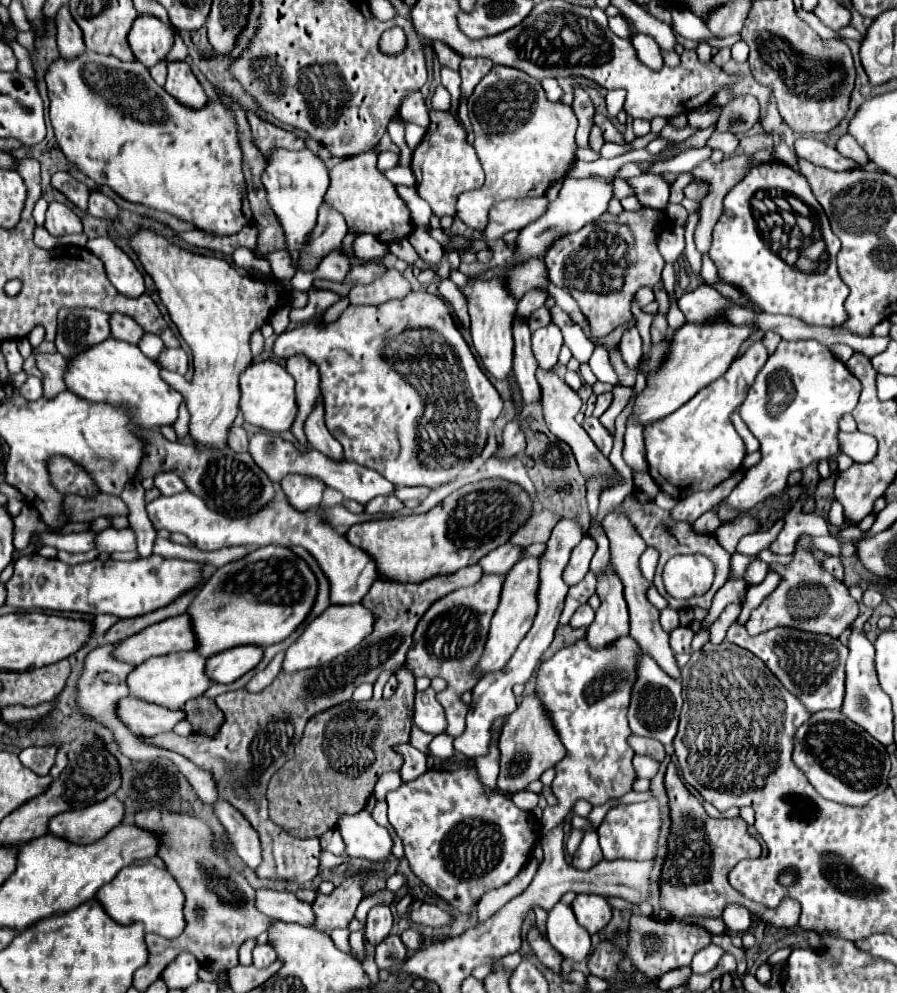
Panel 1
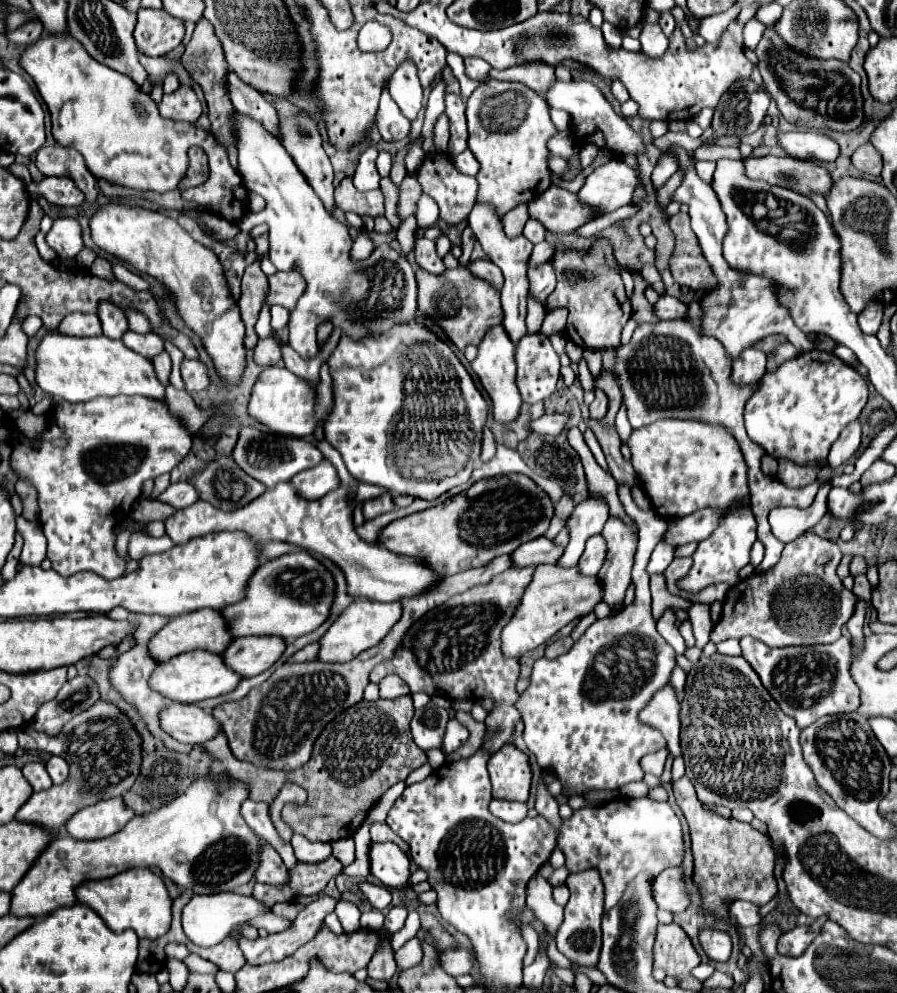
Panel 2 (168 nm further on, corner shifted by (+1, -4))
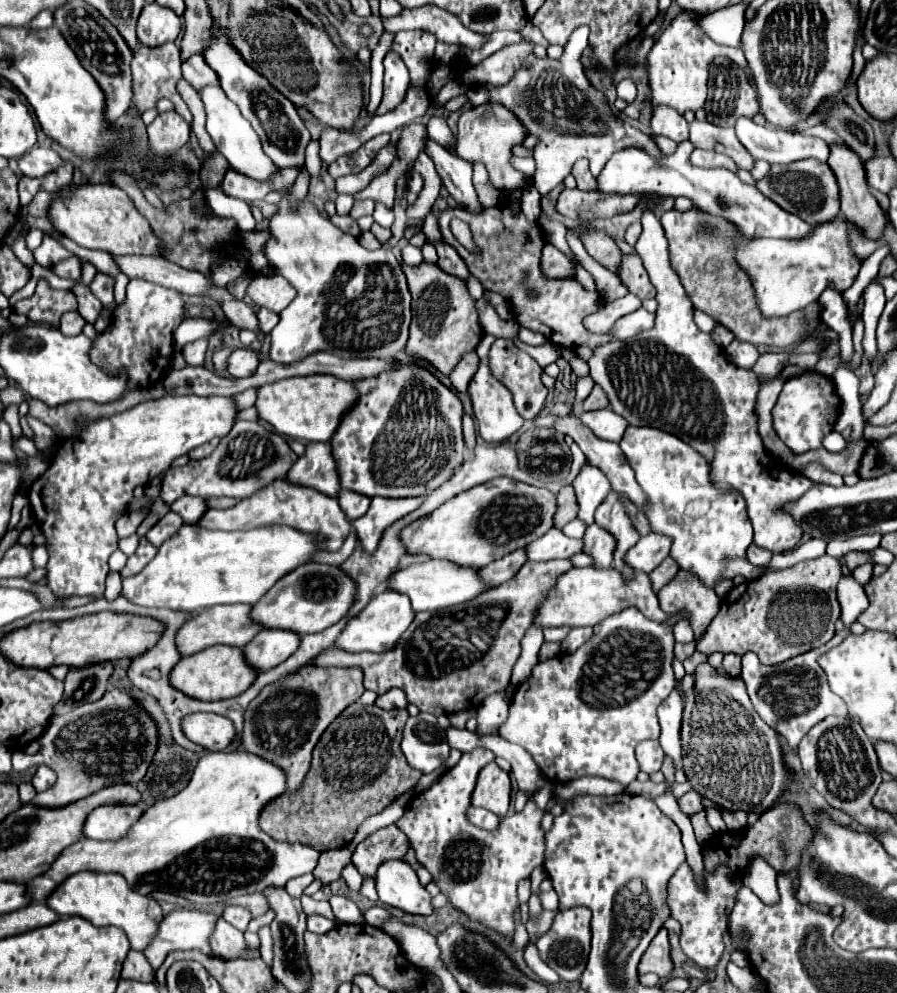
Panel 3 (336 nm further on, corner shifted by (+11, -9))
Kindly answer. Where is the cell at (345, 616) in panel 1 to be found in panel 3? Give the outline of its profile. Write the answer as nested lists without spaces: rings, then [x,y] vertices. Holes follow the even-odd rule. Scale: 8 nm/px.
[[[392,590],[378,592],[370,598],[370,602],[366,604],[366,608],[362,612],[358,612],[354,618],[350,618],[346,622],[344,630],[336,638],[336,648],[344,650],[344,652],[388,650],[394,646],[394,642],[398,642],[398,634],[402,634],[402,630],[406,630],[406,626],[410,626],[412,620],[414,620],[414,610],[410,608],[410,600],[406,600],[404,594],[392,592]]]

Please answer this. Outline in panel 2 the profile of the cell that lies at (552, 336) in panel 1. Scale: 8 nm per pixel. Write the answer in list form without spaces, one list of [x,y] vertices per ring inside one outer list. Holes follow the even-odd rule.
[[[524,335],[516,343],[514,361],[518,365],[518,389],[524,403],[538,403],[550,397],[560,377],[560,361],[546,335]]]

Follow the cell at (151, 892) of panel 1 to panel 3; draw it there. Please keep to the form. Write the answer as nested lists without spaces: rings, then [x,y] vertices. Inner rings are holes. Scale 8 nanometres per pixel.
[[[78,872],[70,876],[50,898],[46,904],[60,916],[82,916],[92,922],[96,928],[110,928],[116,926],[126,932],[132,950],[144,952],[150,946],[152,938],[158,932],[158,926],[164,918],[162,908],[150,896],[142,896],[140,892],[132,890],[122,878],[122,874],[94,874],[94,872]]]

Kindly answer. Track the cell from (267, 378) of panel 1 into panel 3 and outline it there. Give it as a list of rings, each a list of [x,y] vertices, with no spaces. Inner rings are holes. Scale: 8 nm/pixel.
[[[314,374],[262,384],[256,388],[256,396],[258,398],[254,406],[258,410],[258,416],[272,424],[278,434],[304,442],[328,442],[338,428],[342,414],[358,398],[358,392],[346,380],[340,380],[330,374]]]

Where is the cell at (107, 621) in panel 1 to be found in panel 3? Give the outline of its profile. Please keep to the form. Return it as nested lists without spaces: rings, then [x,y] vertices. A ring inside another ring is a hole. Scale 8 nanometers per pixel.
[[[110,572],[106,578],[106,592],[104,598],[106,600],[114,600],[122,590],[122,576],[118,572]]]

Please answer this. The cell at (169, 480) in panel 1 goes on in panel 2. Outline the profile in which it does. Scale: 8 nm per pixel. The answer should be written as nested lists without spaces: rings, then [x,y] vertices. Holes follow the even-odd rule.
[[[180,481],[180,483],[170,485],[158,499],[168,503],[168,505],[172,505],[172,507],[176,507],[176,509],[184,509],[184,507],[196,503],[200,499],[200,495],[196,493],[194,485]]]

